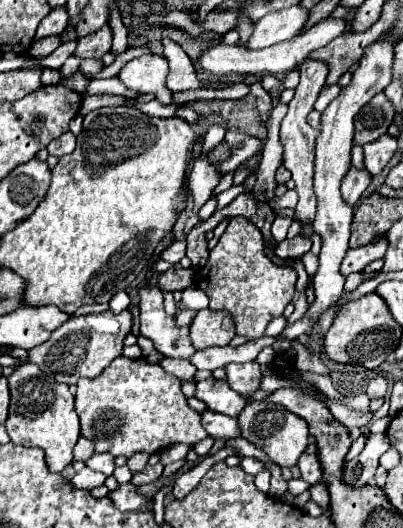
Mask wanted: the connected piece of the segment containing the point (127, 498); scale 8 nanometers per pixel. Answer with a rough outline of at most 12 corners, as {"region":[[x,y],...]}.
{"region":[[120,484],[110,492],[116,508],[144,510],[144,496],[136,494],[134,484]]}

